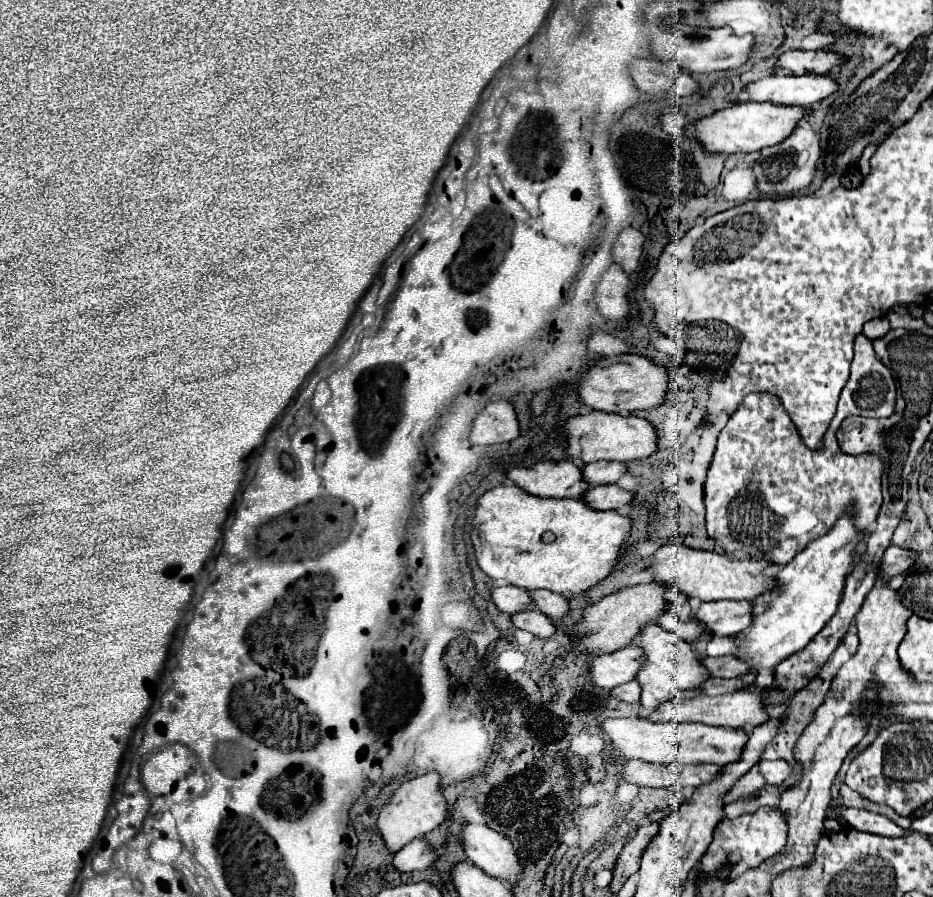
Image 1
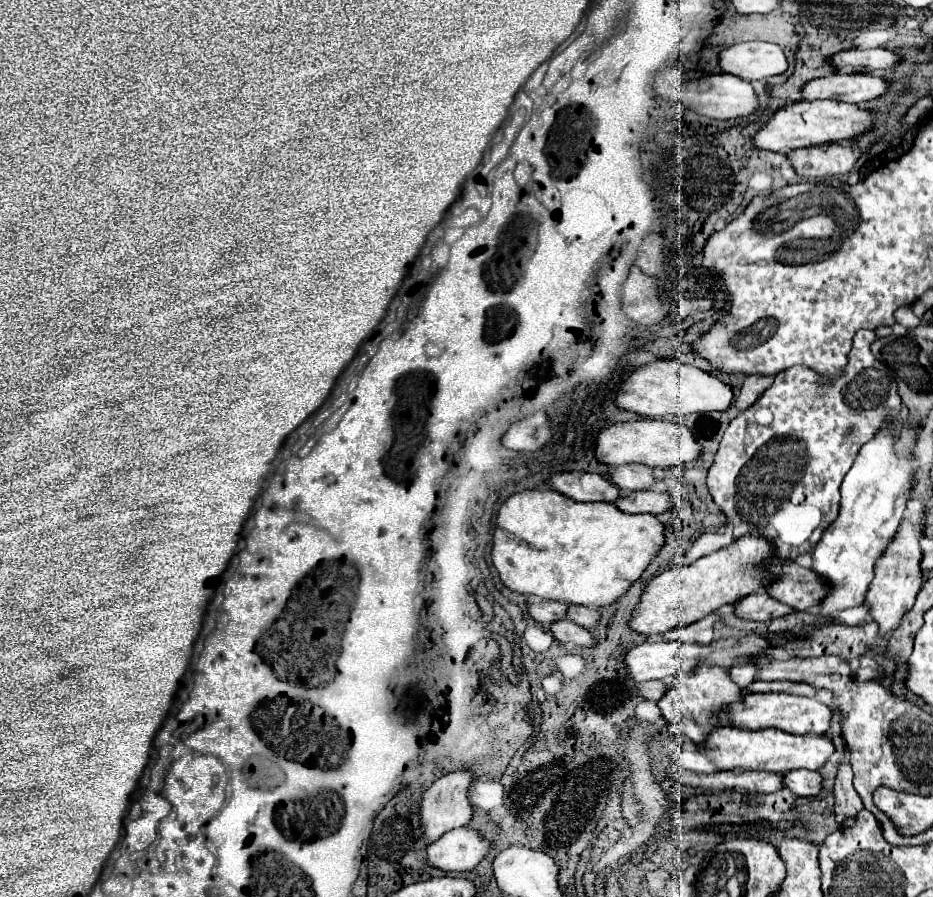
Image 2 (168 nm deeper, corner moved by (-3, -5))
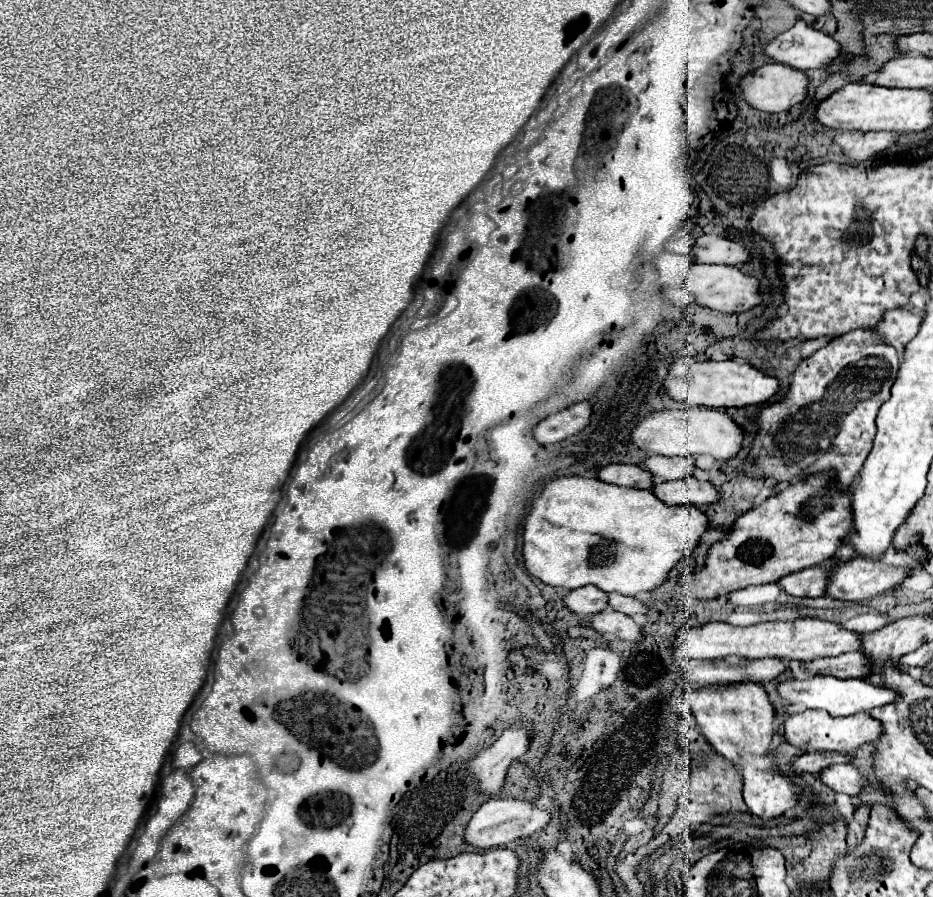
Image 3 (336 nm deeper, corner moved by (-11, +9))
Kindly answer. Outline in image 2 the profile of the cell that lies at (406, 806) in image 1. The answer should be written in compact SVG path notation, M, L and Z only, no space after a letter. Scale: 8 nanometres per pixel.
M458 770L458 772L452 772L452 774L446 774L446 776L438 778L428 790L424 790L422 800L420 800L420 808L418 808L424 842L432 844L444 832L450 832L454 828L462 828L462 826L466 826L470 822L470 818L472 818L472 806L470 806L470 802L466 798L466 792L468 792L468 786L470 786L472 780L474 778L472 778L470 772Z

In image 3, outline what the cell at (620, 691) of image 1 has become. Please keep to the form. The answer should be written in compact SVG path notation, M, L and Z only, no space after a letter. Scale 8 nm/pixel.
M726 656L720 660L698 660L698 662L686 662L684 676L700 686L710 684L740 684L740 682L768 682L778 678L790 668L790 662L784 662L780 658L762 658L762 660L748 660L738 656Z

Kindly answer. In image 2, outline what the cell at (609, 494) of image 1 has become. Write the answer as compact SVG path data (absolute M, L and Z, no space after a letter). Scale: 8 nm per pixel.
M630 492L628 496L620 496L616 502L618 510L626 514L662 514L672 508L672 498L666 492Z

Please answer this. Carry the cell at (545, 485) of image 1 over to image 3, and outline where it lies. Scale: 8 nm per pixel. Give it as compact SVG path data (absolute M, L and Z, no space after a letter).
M634 464L606 466L598 472L598 478L608 484L628 486L628 488L652 488L654 486L654 476L646 468L634 466Z

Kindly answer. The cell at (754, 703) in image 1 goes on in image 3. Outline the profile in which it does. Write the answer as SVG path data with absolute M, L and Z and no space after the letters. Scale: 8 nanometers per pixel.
M812 676L806 680L786 680L778 686L778 694L792 702L792 704L800 704L804 708L812 708L812 710L826 710L830 716L852 716L858 712L868 712L876 706L884 706L884 704L892 704L896 700L900 700L900 694L894 690L888 690L884 686L874 686L868 680L858 680L858 678L834 678L834 676Z

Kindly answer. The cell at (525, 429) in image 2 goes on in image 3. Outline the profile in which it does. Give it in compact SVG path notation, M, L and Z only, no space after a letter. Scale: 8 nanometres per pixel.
M578 402L542 420L534 428L534 438L542 444L562 442L568 436L582 432L590 424L590 418L592 418L592 402Z

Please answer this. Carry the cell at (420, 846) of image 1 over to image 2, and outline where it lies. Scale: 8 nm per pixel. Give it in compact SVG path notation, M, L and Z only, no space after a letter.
M456 828L426 848L426 862L444 872L470 872L486 852L488 842L478 832L472 828Z

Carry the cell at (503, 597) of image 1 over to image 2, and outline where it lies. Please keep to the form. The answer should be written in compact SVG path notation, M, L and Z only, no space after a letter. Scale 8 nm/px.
M534 596L526 598L526 612L532 620L540 622L542 626L548 626L556 620L566 618L566 604L564 602L552 602L552 600L538 600Z

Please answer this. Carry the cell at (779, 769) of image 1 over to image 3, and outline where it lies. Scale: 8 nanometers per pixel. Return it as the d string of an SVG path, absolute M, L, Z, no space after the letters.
M834 764L820 772L820 778L826 786L830 786L836 792L844 792L848 796L860 796L866 778L860 774L860 770L852 764Z

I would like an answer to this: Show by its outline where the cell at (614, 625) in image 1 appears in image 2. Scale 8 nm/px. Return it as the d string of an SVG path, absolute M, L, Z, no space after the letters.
M746 534L738 542L732 542L728 548L704 556L690 566L676 566L662 572L648 582L640 602L632 610L628 628L648 638L654 634L664 634L676 626L688 626L712 614L724 604L736 604L740 598L758 592L766 584L768 578L760 572L758 566L766 564L770 552L772 546L768 546L764 536Z

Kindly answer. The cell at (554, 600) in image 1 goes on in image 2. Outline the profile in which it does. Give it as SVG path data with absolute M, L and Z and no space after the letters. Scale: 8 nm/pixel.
M568 604L568 620L576 622L578 626L592 628L598 622L598 610L596 608L584 608L584 606Z

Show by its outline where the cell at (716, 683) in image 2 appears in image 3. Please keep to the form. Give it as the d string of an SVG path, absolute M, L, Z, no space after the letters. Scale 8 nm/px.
M744 682L744 684L734 684L734 688L688 690L684 694L684 700L692 710L692 714L696 716L696 722L708 744L720 756L724 756L736 768L740 768L744 780L744 790L742 790L744 802L754 816L762 820L782 818L786 810L792 810L798 804L804 786L798 784L790 774L782 774L778 770L774 748L770 746L776 734L774 726L776 710L770 704L768 694L758 684Z

